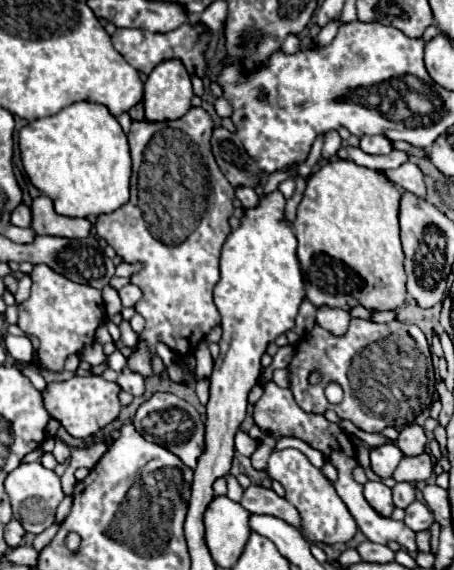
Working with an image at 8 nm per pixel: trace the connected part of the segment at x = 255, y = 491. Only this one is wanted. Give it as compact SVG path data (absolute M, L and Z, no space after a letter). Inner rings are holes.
M251 484L241 498L241 506L251 514L271 514L271 516L277 516L297 528L301 526L299 512L285 498L275 494L275 490L271 490L271 488Z

